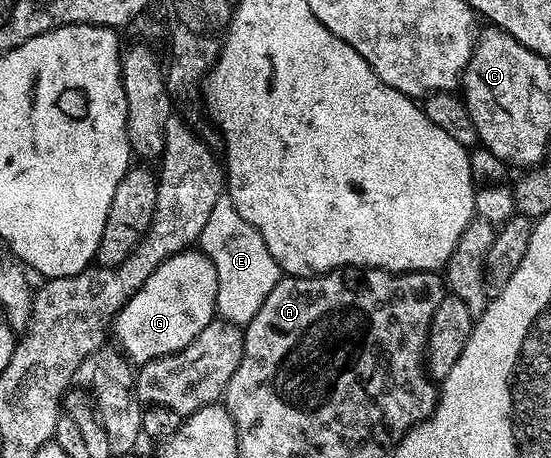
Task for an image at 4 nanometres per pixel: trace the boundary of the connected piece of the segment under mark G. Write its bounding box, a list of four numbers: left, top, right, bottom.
[113,251,217,367]

